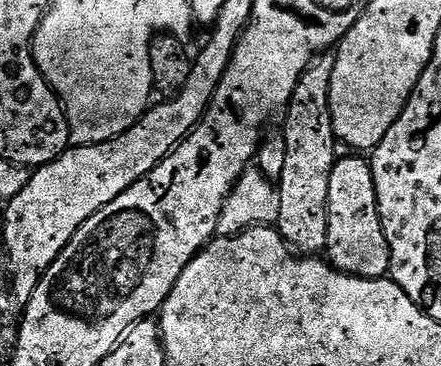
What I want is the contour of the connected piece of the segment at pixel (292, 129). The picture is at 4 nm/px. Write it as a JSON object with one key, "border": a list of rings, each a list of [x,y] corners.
{"border":[[[324,52],[310,66],[305,68],[297,88],[293,88],[291,103],[287,105],[285,117],[287,123],[281,130],[285,140],[285,168],[277,179],[277,189],[281,200],[281,216],[277,223],[280,236],[287,241],[288,247],[299,256],[319,256],[327,249],[329,236],[329,176],[333,172],[337,159],[334,156],[336,141],[333,120],[331,119],[331,81],[335,67],[334,53]]]}

